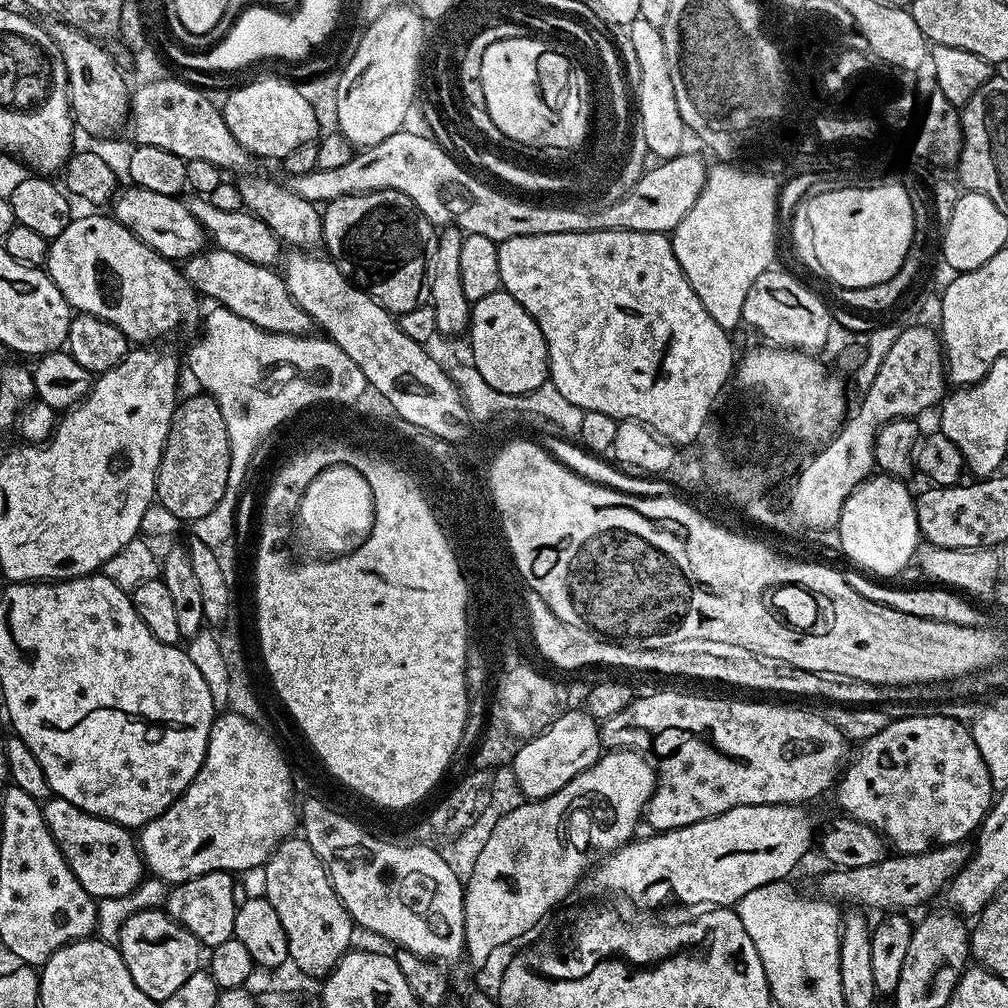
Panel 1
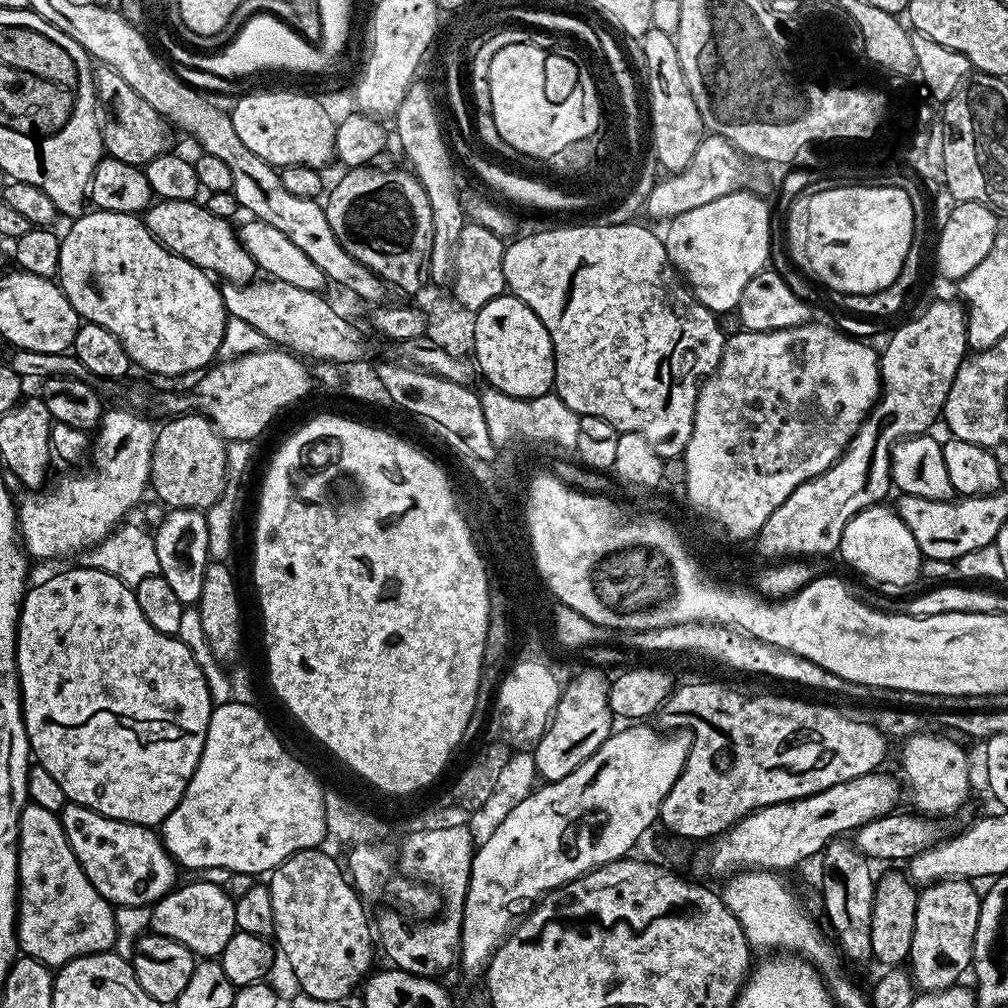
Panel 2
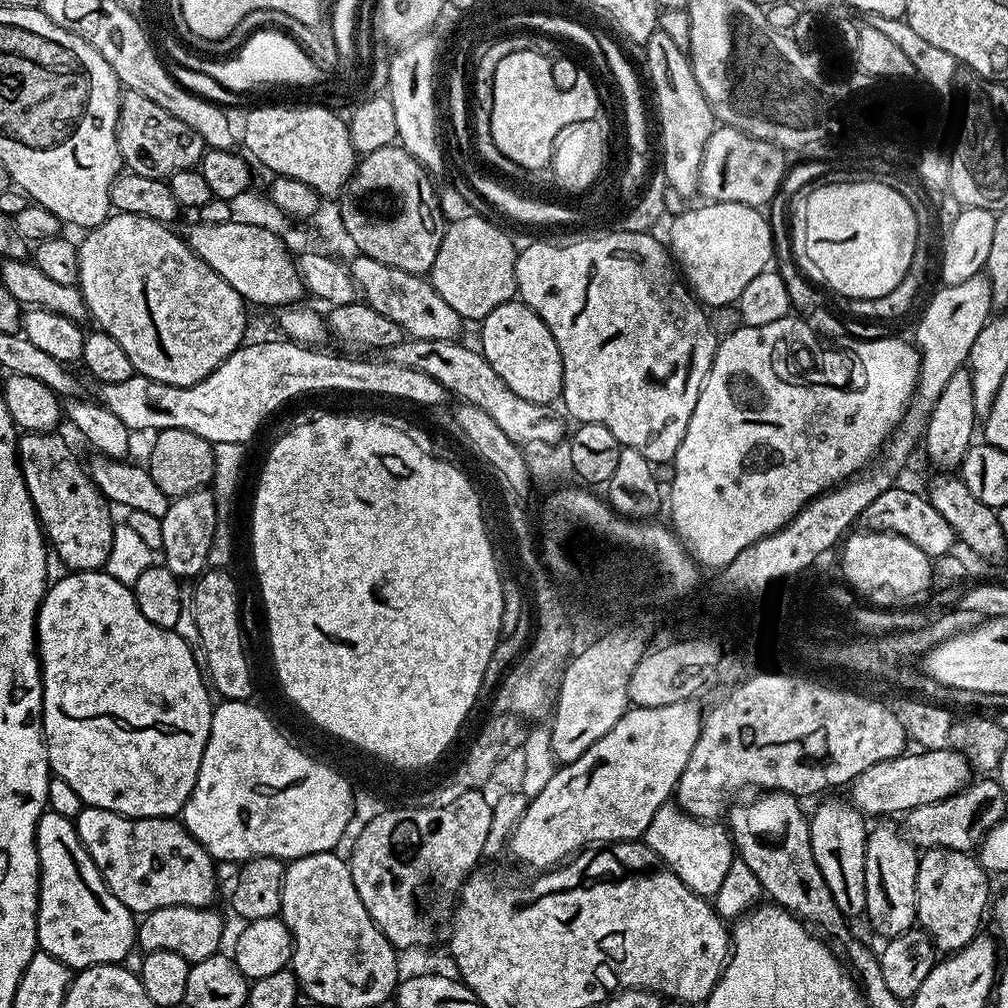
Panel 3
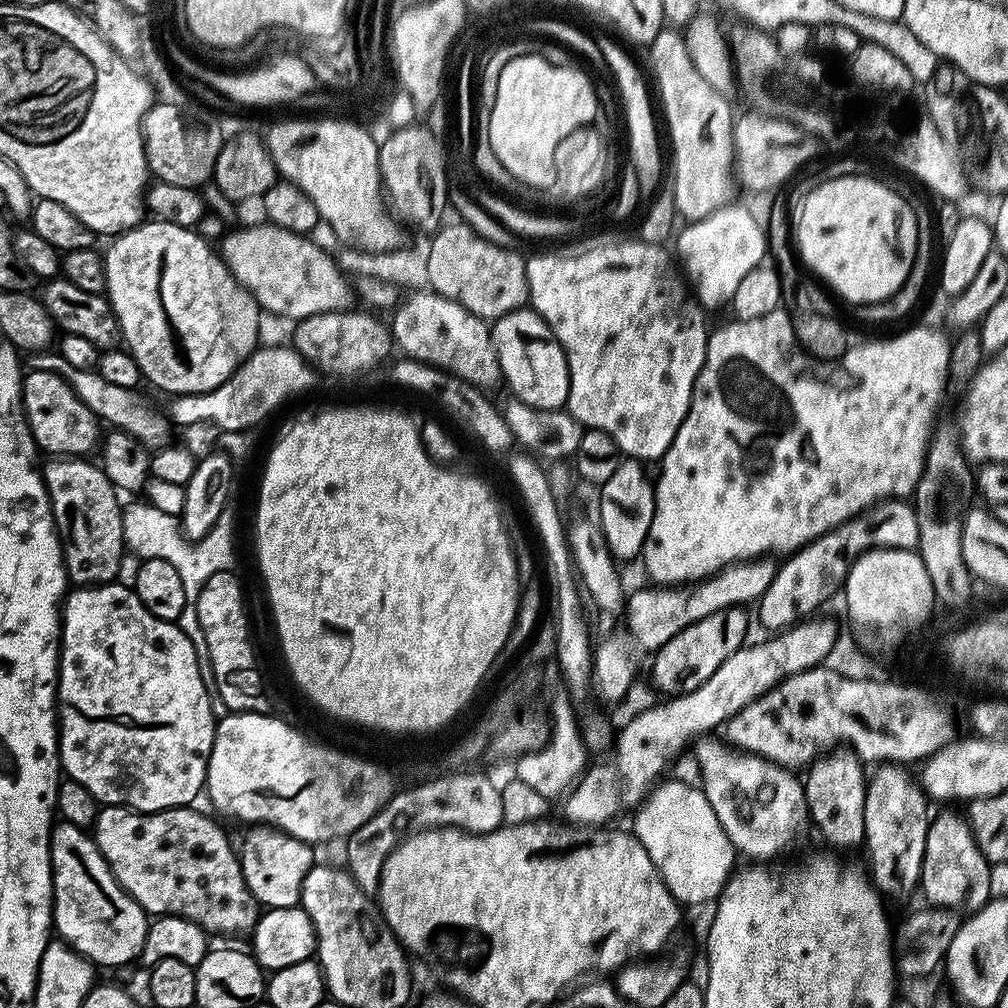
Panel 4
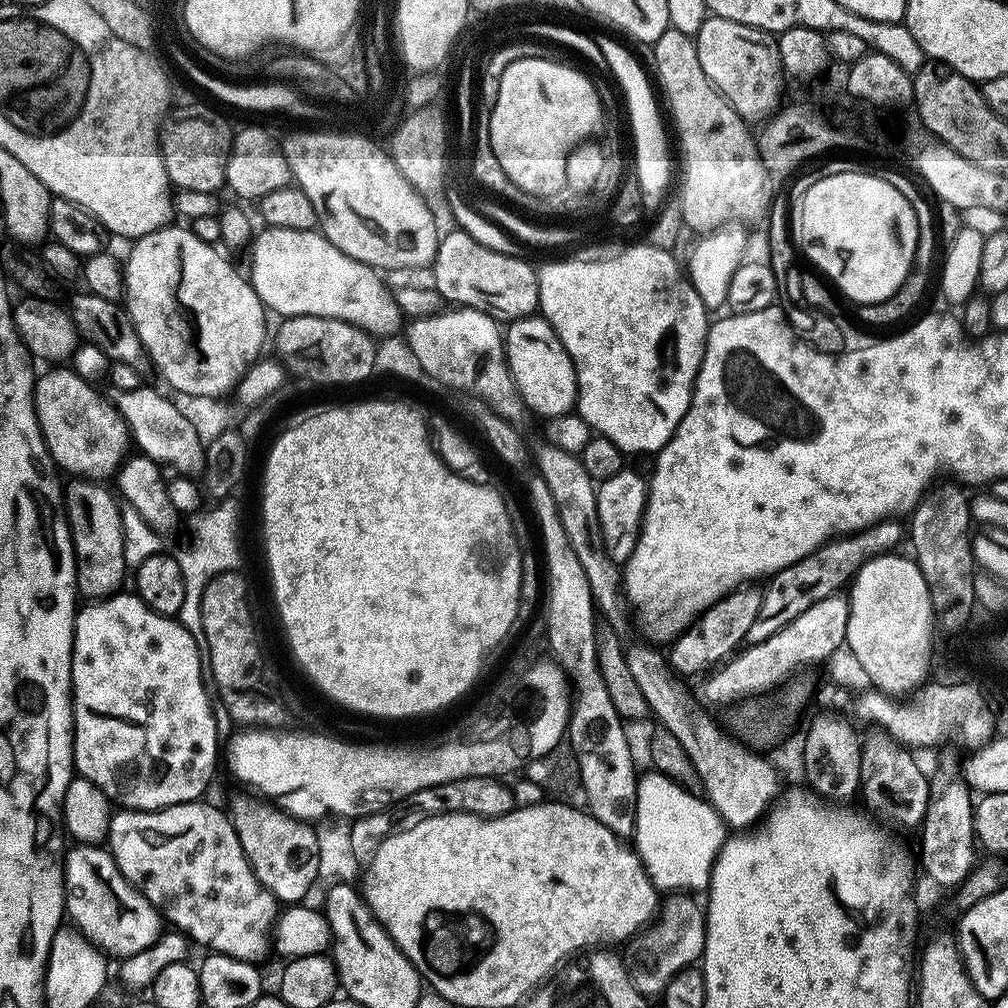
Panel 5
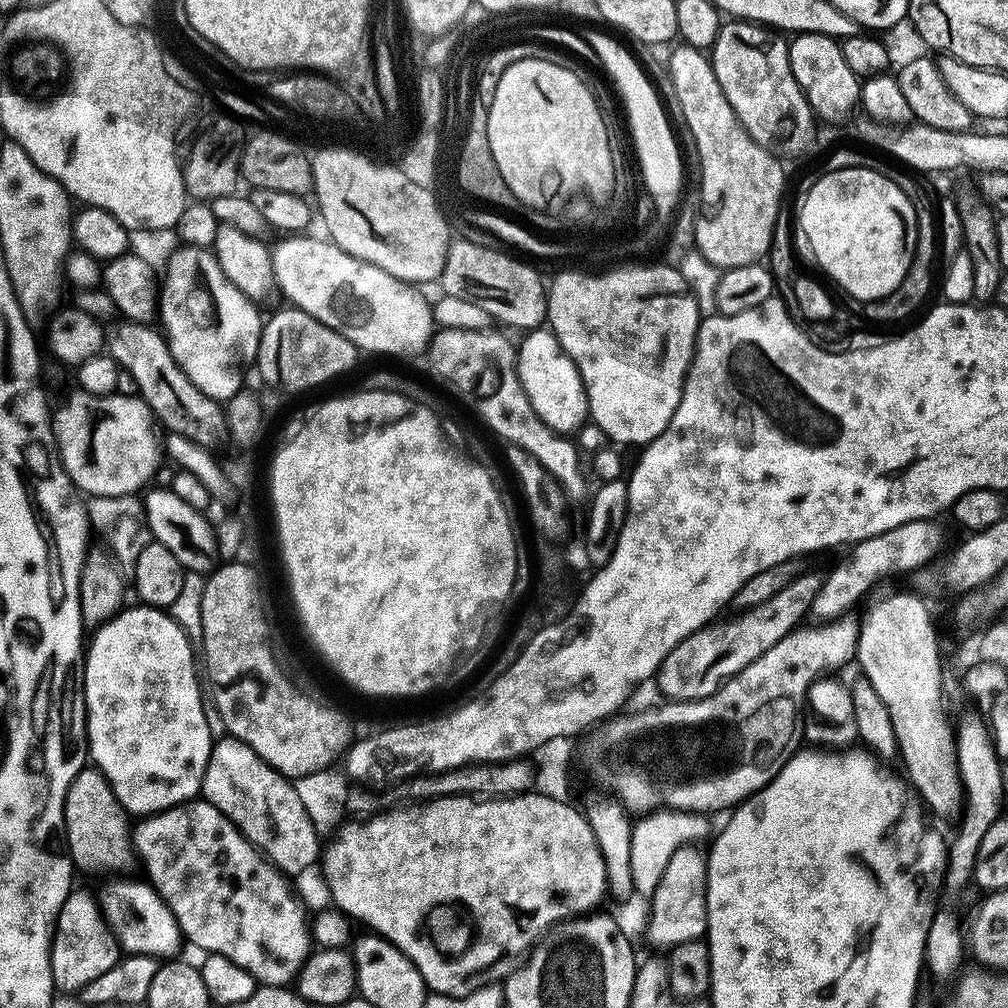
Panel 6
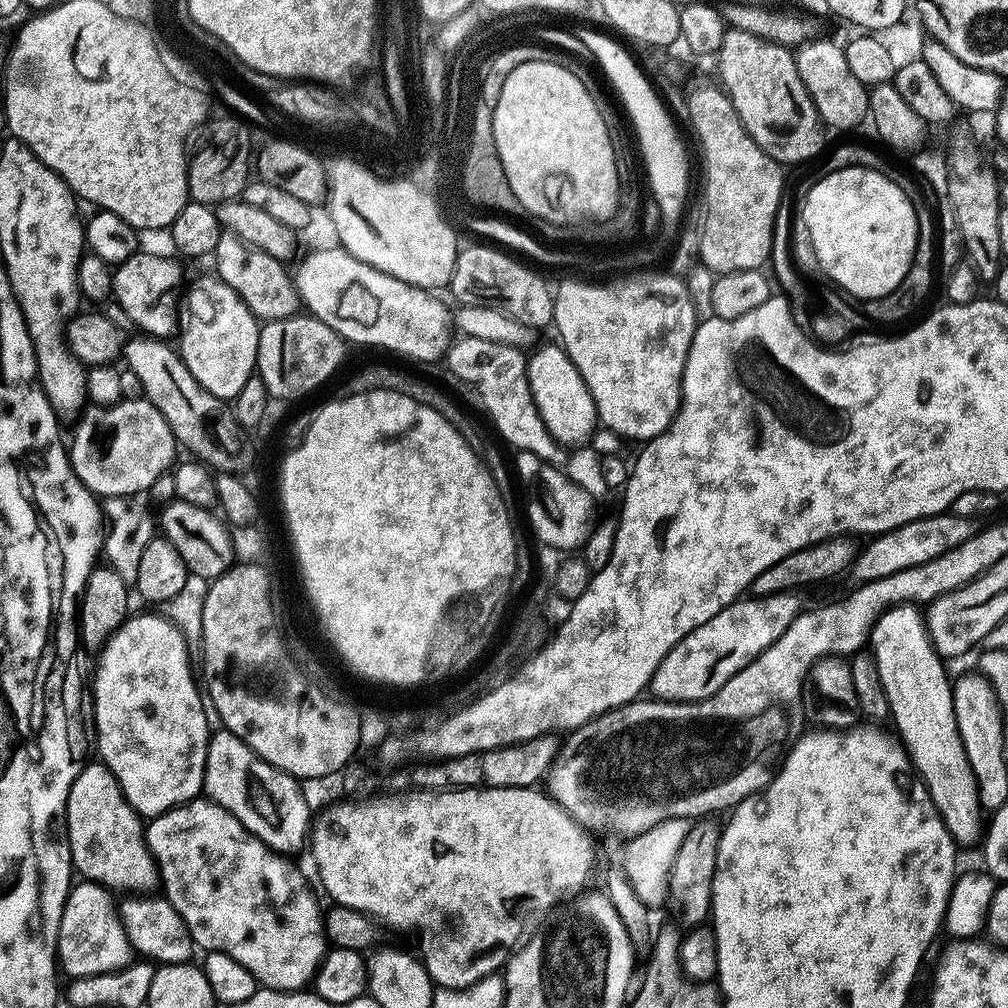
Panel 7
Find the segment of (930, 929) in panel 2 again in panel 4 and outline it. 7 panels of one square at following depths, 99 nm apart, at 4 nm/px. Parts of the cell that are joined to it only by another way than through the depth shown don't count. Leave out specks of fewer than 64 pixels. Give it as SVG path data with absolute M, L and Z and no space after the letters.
M940 812L937 816L935 813L928 825L918 885L919 891L924 891L928 899L925 901L929 905L959 910L964 914L977 912L991 897L990 872L988 859L982 850L978 850L967 819L956 812Z

